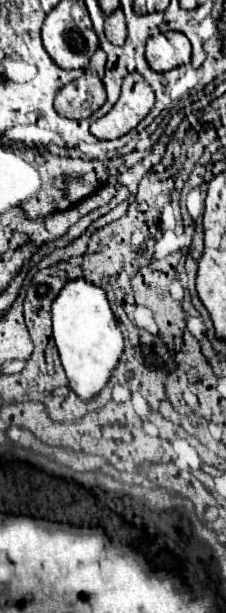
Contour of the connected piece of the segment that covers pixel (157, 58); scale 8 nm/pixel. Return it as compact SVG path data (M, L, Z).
M159 32L145 48L145 60L155 72L167 72L191 60L191 42L181 32Z

